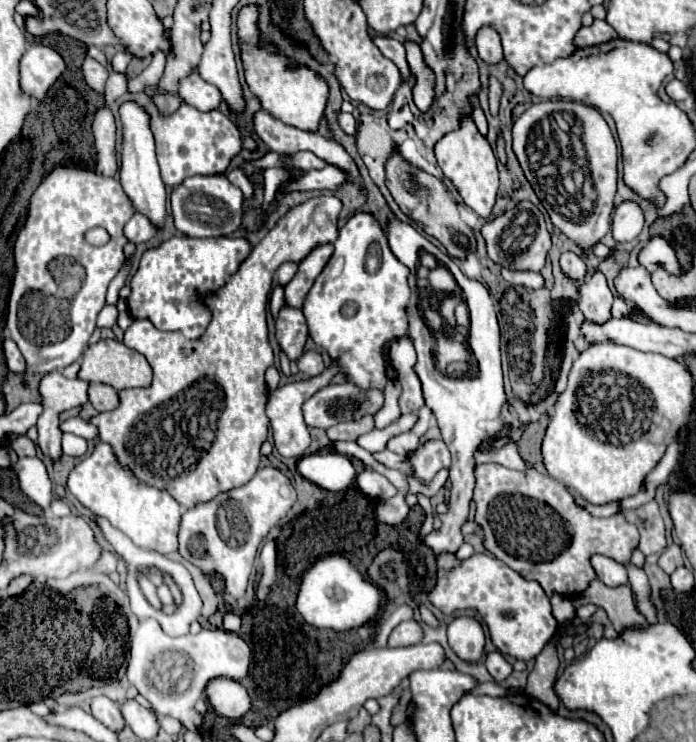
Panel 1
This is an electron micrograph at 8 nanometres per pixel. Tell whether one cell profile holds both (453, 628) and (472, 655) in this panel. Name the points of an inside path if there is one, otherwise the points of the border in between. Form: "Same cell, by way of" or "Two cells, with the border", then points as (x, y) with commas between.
Same cell, by way of (464, 643)

